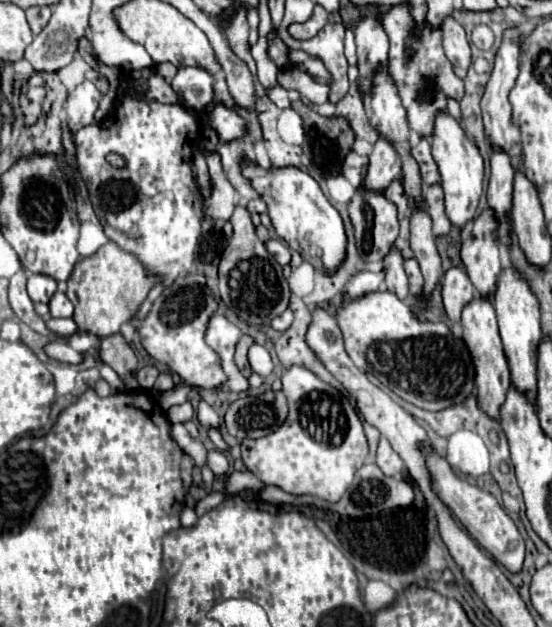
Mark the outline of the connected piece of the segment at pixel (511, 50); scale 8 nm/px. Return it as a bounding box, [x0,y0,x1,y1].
[482,29,522,169]

